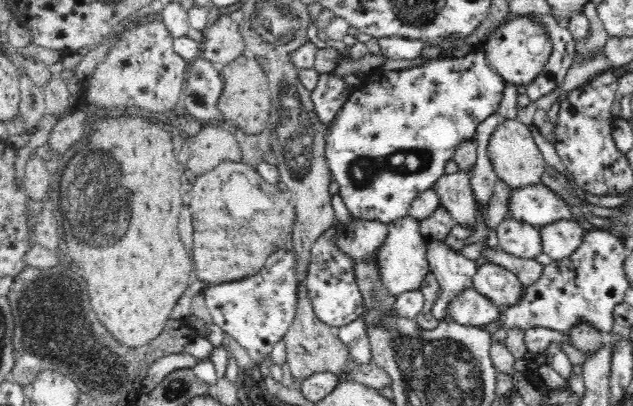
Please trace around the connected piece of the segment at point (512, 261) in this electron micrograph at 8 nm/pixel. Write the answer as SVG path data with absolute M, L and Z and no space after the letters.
M486 242L483 243L480 256L483 256L487 263L497 264L497 266L513 272L519 278L524 294L529 285L535 284L539 280L543 272L543 266L536 259L521 258L503 250L491 249Z

